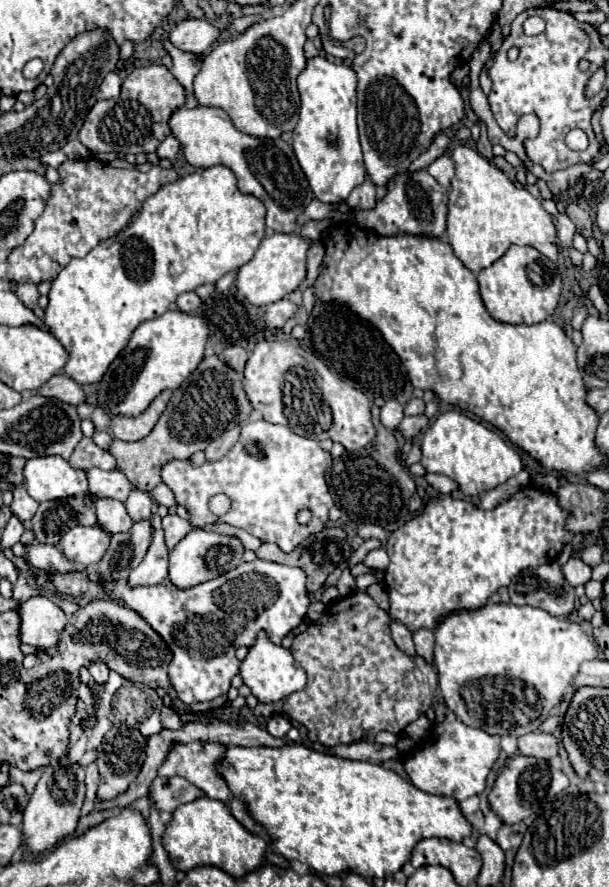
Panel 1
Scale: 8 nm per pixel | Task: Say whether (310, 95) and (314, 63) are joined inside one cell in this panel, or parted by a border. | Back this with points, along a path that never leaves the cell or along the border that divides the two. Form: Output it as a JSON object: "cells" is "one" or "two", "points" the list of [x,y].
{"cells":"one","points":[[311,74]]}

